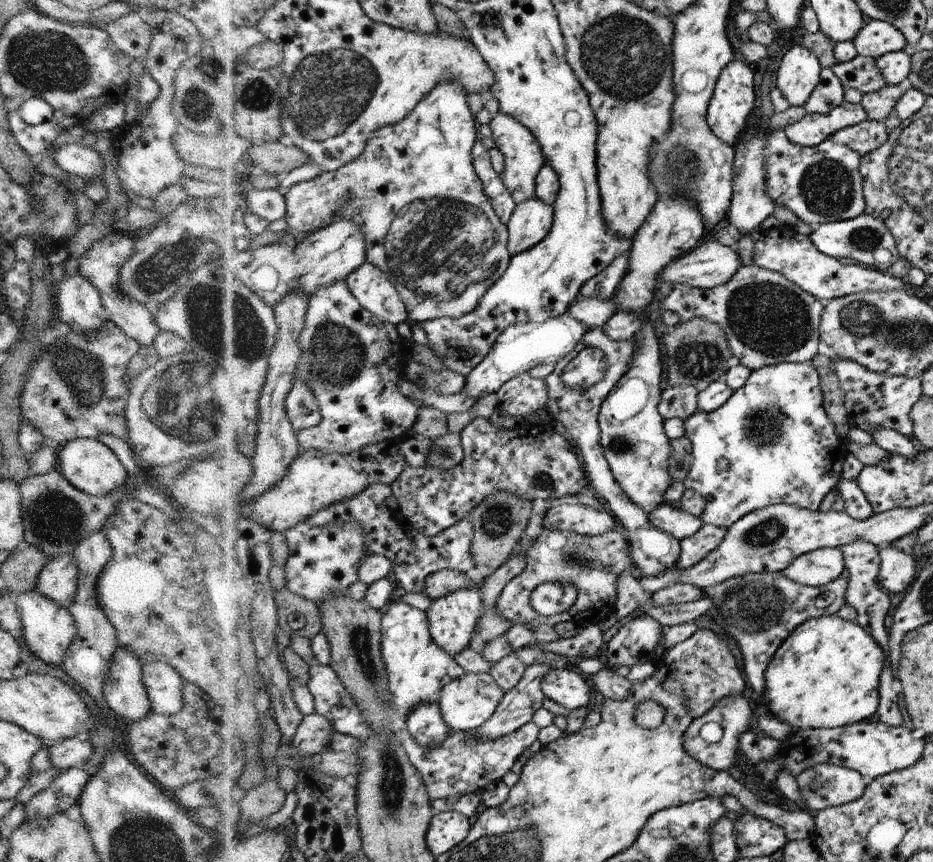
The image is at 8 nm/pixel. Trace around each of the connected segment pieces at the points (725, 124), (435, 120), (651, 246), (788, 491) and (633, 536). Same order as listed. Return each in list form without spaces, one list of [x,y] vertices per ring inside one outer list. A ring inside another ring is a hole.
[[[731,60],[719,76],[710,106],[707,108],[707,123],[712,132],[726,144],[734,146],[738,134],[741,134],[742,126],[746,128],[750,122],[748,114],[750,114],[750,110],[753,110],[754,102],[756,102],[754,72],[750,70],[750,65],[742,60]]]
[[[455,81],[444,83],[439,86],[416,107],[410,116],[395,125],[379,128],[371,136],[364,154],[358,160],[343,166],[338,171],[326,171],[321,177],[306,181],[293,186],[287,193],[289,211],[286,220],[289,228],[302,235],[312,234],[326,227],[332,226],[341,220],[354,221],[367,236],[367,260],[380,267],[389,274],[395,284],[400,288],[401,295],[406,301],[409,310],[409,320],[414,323],[426,323],[429,320],[452,317],[462,319],[468,316],[483,300],[485,292],[504,276],[511,262],[510,250],[507,248],[510,242],[510,233],[505,225],[494,212],[492,205],[484,194],[483,184],[476,174],[472,160],[472,146],[476,142],[476,124],[472,116],[472,108],[468,104],[469,92]]]
[[[660,199],[655,204],[649,218],[632,240],[632,248],[628,252],[629,265],[618,290],[614,292],[613,302],[618,312],[644,312],[654,298],[656,276],[674,258],[686,255],[688,250],[696,246],[696,242],[704,234],[703,217],[697,209],[695,201],[688,199]]]
[[[778,363],[759,368],[758,371],[751,371],[746,382],[733,391],[732,396],[720,408],[712,412],[697,410],[684,420],[685,436],[692,445],[693,463],[688,476],[683,480],[686,489],[695,490],[701,497],[705,498],[705,509],[700,518],[704,524],[710,523],[720,527],[730,528],[731,525],[742,519],[744,515],[770,504],[786,503],[811,511],[818,511],[822,498],[836,488],[836,482],[840,480],[842,472],[842,460],[846,457],[846,448],[840,442],[837,428],[833,420],[828,416],[824,406],[822,385],[819,383],[819,373],[812,363]]]
[[[594,327],[587,332],[584,339],[572,352],[569,352],[555,364],[554,370],[543,381],[547,386],[548,393],[546,409],[550,411],[550,416],[553,417],[554,421],[562,422],[566,427],[566,438],[572,442],[572,447],[575,448],[584,464],[585,474],[590,484],[589,488],[604,502],[606,509],[616,518],[618,526],[627,533],[631,547],[630,558],[633,560],[633,564],[645,576],[656,576],[675,566],[681,553],[680,541],[666,531],[652,526],[648,519],[648,513],[636,506],[620,488],[608,464],[607,457],[604,456],[604,448],[601,444],[601,428],[599,427],[599,412],[602,410],[602,404],[606,402],[607,396],[618,386],[619,380],[627,371],[638,339],[634,336],[625,341],[613,341],[602,328]],[[589,346],[600,348],[604,352],[608,359],[606,374],[593,388],[580,392],[578,390],[572,391],[564,386],[560,380],[562,370],[582,349]]]

